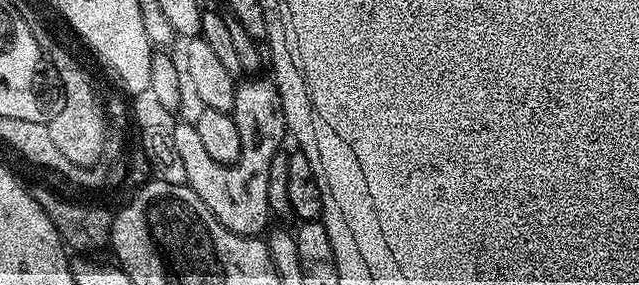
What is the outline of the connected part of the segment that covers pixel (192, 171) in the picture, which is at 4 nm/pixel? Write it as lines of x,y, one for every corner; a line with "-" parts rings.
247,77
246,83
238,86
232,113
236,128
240,128
240,156
231,166
224,166
208,156
196,128
189,121
180,123
172,130
176,149
184,160
186,185
192,188
192,192
196,192
196,196
200,196
200,200
204,200
204,204
208,204
208,212
212,212
212,216
216,216
224,228
242,234
245,238
261,235
261,230
265,231
271,225
268,168
272,164
272,156
283,149
282,141
288,138
278,88
269,77
262,77

